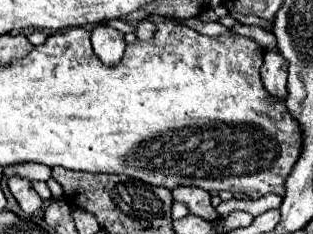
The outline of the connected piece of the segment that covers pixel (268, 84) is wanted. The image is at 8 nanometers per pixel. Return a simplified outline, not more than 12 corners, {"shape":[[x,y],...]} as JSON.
{"shape":[[273,48],[261,66],[267,92],[287,96],[287,62]]}

